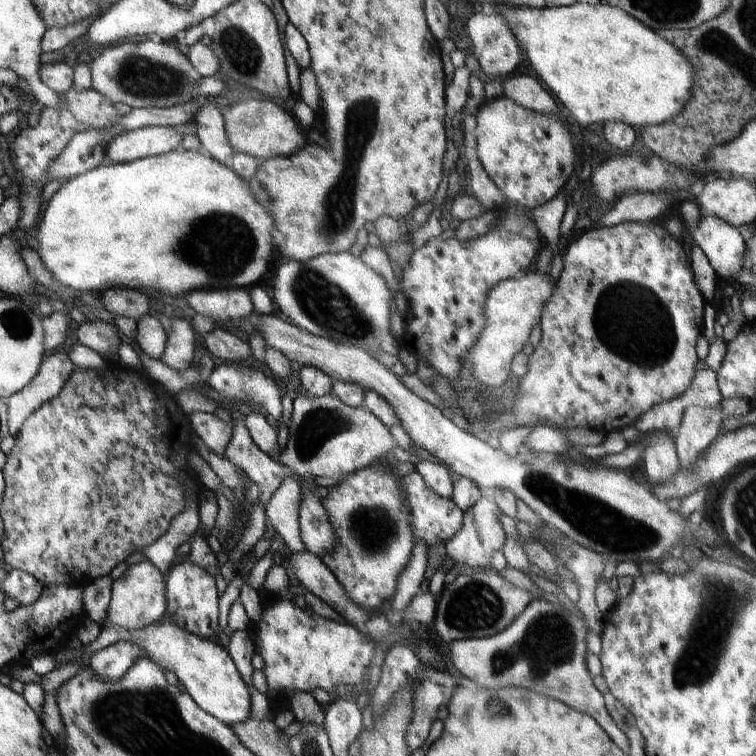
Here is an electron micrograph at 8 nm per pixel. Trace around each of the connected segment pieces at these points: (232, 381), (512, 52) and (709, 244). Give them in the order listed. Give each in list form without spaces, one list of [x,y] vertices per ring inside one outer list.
[[[218,361],[216,368],[209,376],[209,385],[225,398],[230,400],[255,400],[262,409],[266,410],[275,419],[282,417],[282,392],[278,384],[270,376],[266,376],[260,369],[250,367],[241,368],[237,364]]]
[[[482,10],[470,14],[465,31],[471,40],[469,52],[474,54],[481,70],[488,76],[499,79],[508,77],[508,74],[512,74],[522,64],[524,57],[517,38],[507,25],[504,17],[499,15],[498,12]]]
[[[704,217],[693,232],[693,239],[705,252],[714,272],[728,284],[737,286],[746,247],[736,227],[718,217]]]

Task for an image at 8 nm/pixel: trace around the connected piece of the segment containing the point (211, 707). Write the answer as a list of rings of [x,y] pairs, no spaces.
[[[168,621],[154,623],[133,631],[122,627],[112,627],[104,622],[100,636],[93,643],[88,644],[88,655],[84,654],[69,663],[76,661],[84,663],[86,657],[90,658],[96,651],[118,641],[134,644],[141,651],[144,651],[147,657],[153,663],[156,663],[162,671],[170,670],[170,672],[174,672],[180,682],[179,685],[192,697],[192,700],[202,710],[205,710],[220,722],[230,726],[251,716],[250,693],[244,681],[240,678],[238,669],[228,651],[214,638],[207,639],[190,634],[182,627],[177,627],[174,623]]]

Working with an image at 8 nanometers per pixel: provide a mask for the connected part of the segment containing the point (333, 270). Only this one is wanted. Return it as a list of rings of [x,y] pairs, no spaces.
[[[352,252],[326,253],[304,262],[294,259],[281,261],[274,282],[273,301],[298,328],[317,337],[364,349],[372,356],[380,351],[398,355],[400,346],[396,338],[390,334],[390,300],[394,298],[394,293],[382,275],[366,266]]]

